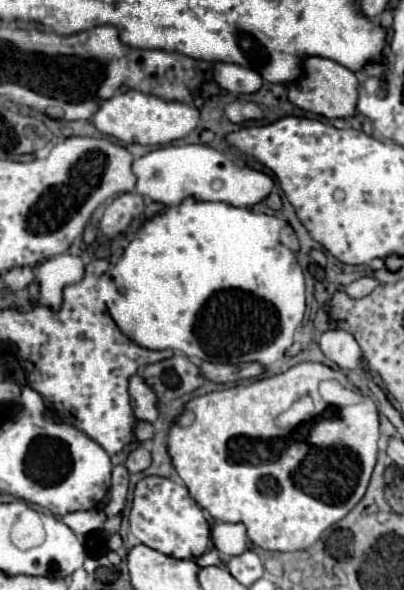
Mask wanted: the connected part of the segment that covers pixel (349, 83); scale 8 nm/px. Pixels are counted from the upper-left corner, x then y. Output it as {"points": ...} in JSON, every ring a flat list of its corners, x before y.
{"points":[[307,57,303,61,303,73,289,83,289,101,297,107,311,111,315,115,323,115,329,119,337,117,351,117,357,113,357,75,347,67,327,59,327,57]]}

